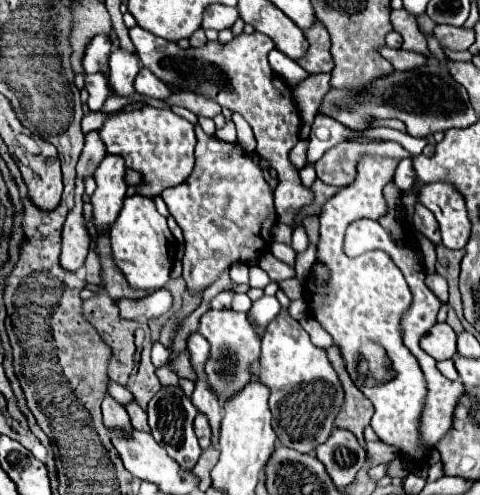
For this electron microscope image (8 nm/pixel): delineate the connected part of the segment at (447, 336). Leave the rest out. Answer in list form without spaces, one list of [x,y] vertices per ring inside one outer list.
[[[435,324],[423,338],[421,348],[435,360],[447,360],[455,356],[455,332],[449,324]]]

